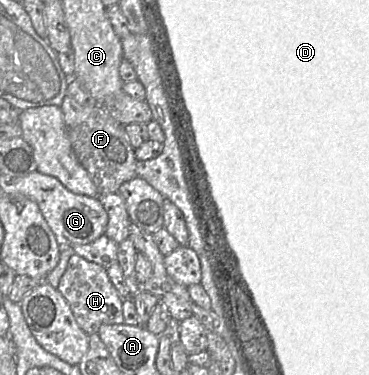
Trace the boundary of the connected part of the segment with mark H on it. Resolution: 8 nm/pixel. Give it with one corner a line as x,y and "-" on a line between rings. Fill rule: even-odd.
74,254
57,287
68,302
79,327
88,335
97,334
102,325
123,324
123,298
110,281
106,268

